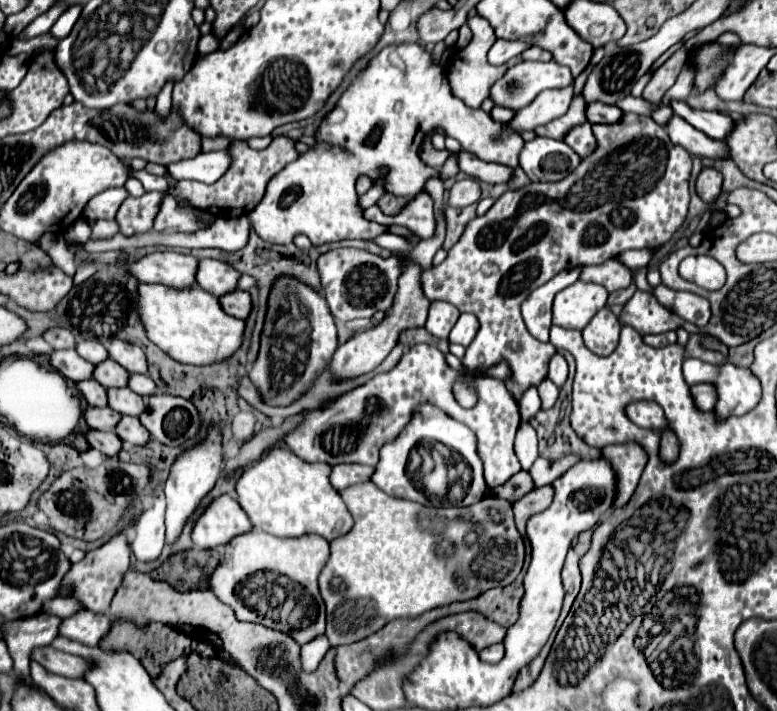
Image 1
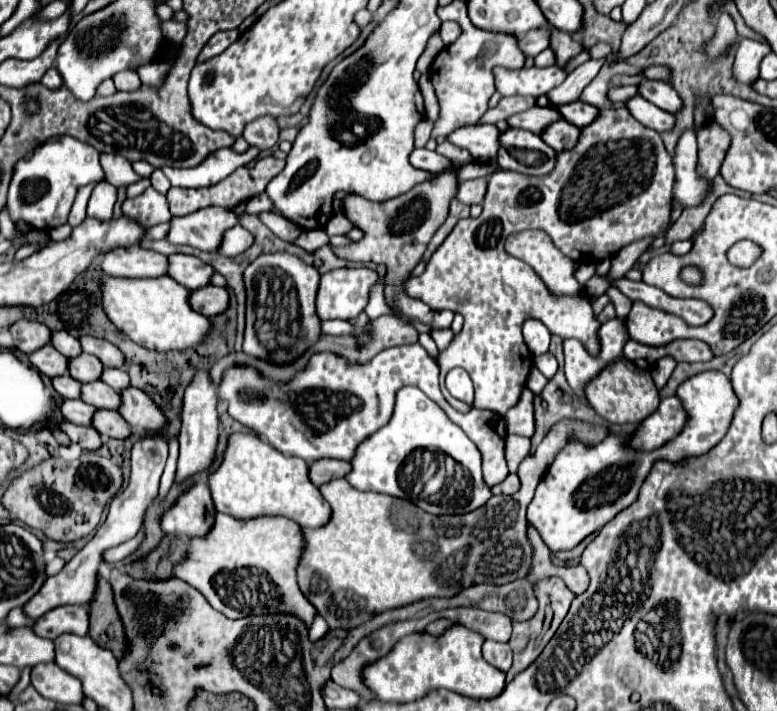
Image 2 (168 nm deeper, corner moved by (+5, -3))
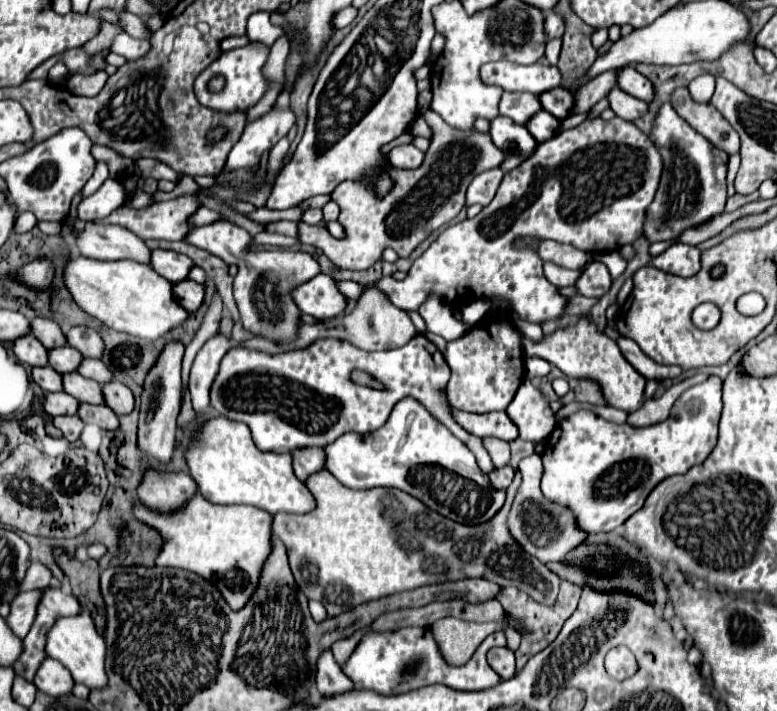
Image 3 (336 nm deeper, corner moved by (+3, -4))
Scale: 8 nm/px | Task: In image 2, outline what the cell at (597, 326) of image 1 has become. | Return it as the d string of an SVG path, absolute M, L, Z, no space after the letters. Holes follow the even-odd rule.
M601 109L597 121L581 129L579 145L567 153L559 153L559 163L547 177L527 177L511 171L499 171L491 175L487 195L483 199L483 213L477 219L461 219L449 233L449 237L443 241L443 245L427 261L425 273L419 277L411 277L411 281L407 281L407 293L411 297L421 299L431 309L449 309L465 317L461 333L455 335L449 349L441 351L437 357L440 388L447 403L463 413L475 407L497 411L499 415L505 415L511 407L519 403L529 371L533 367L533 355L527 349L521 335L521 323L527 317L527 313L541 319L553 335L579 339L593 357L597 357L601 351L599 343L601 321L595 317L588 298L552 295L543 279L525 261L515 259L505 251L505 239L509 235L525 229L541 229L551 237L553 245L563 255L579 263L597 263L601 259L613 257L619 249L633 241L645 237L661 237L673 227L671 221L673 183L675 165L673 157L667 153L663 145L661 135L637 123L627 109ZM453 367L461 367L469 373L475 385L473 405L455 399L447 391L445 378Z

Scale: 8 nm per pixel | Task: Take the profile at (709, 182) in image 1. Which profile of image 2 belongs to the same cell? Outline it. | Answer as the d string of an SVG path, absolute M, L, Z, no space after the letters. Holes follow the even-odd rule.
M711 121L709 125L701 127L701 131L697 133L697 143L699 143L697 173L699 177L713 181L715 175L719 173L725 151L729 147L729 137L715 121Z

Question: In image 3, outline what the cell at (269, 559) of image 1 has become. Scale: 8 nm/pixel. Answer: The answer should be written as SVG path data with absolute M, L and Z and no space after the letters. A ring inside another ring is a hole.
M199 492L193 494L179 510L159 512L151 510L135 500L133 516L153 530L157 530L163 538L161 552L155 558L157 566L173 566L193 570L201 574L205 580L217 582L223 598L233 608L245 606L249 596L253 594L261 570L261 562L265 562L271 550L271 514L253 506L219 506L205 500Z

